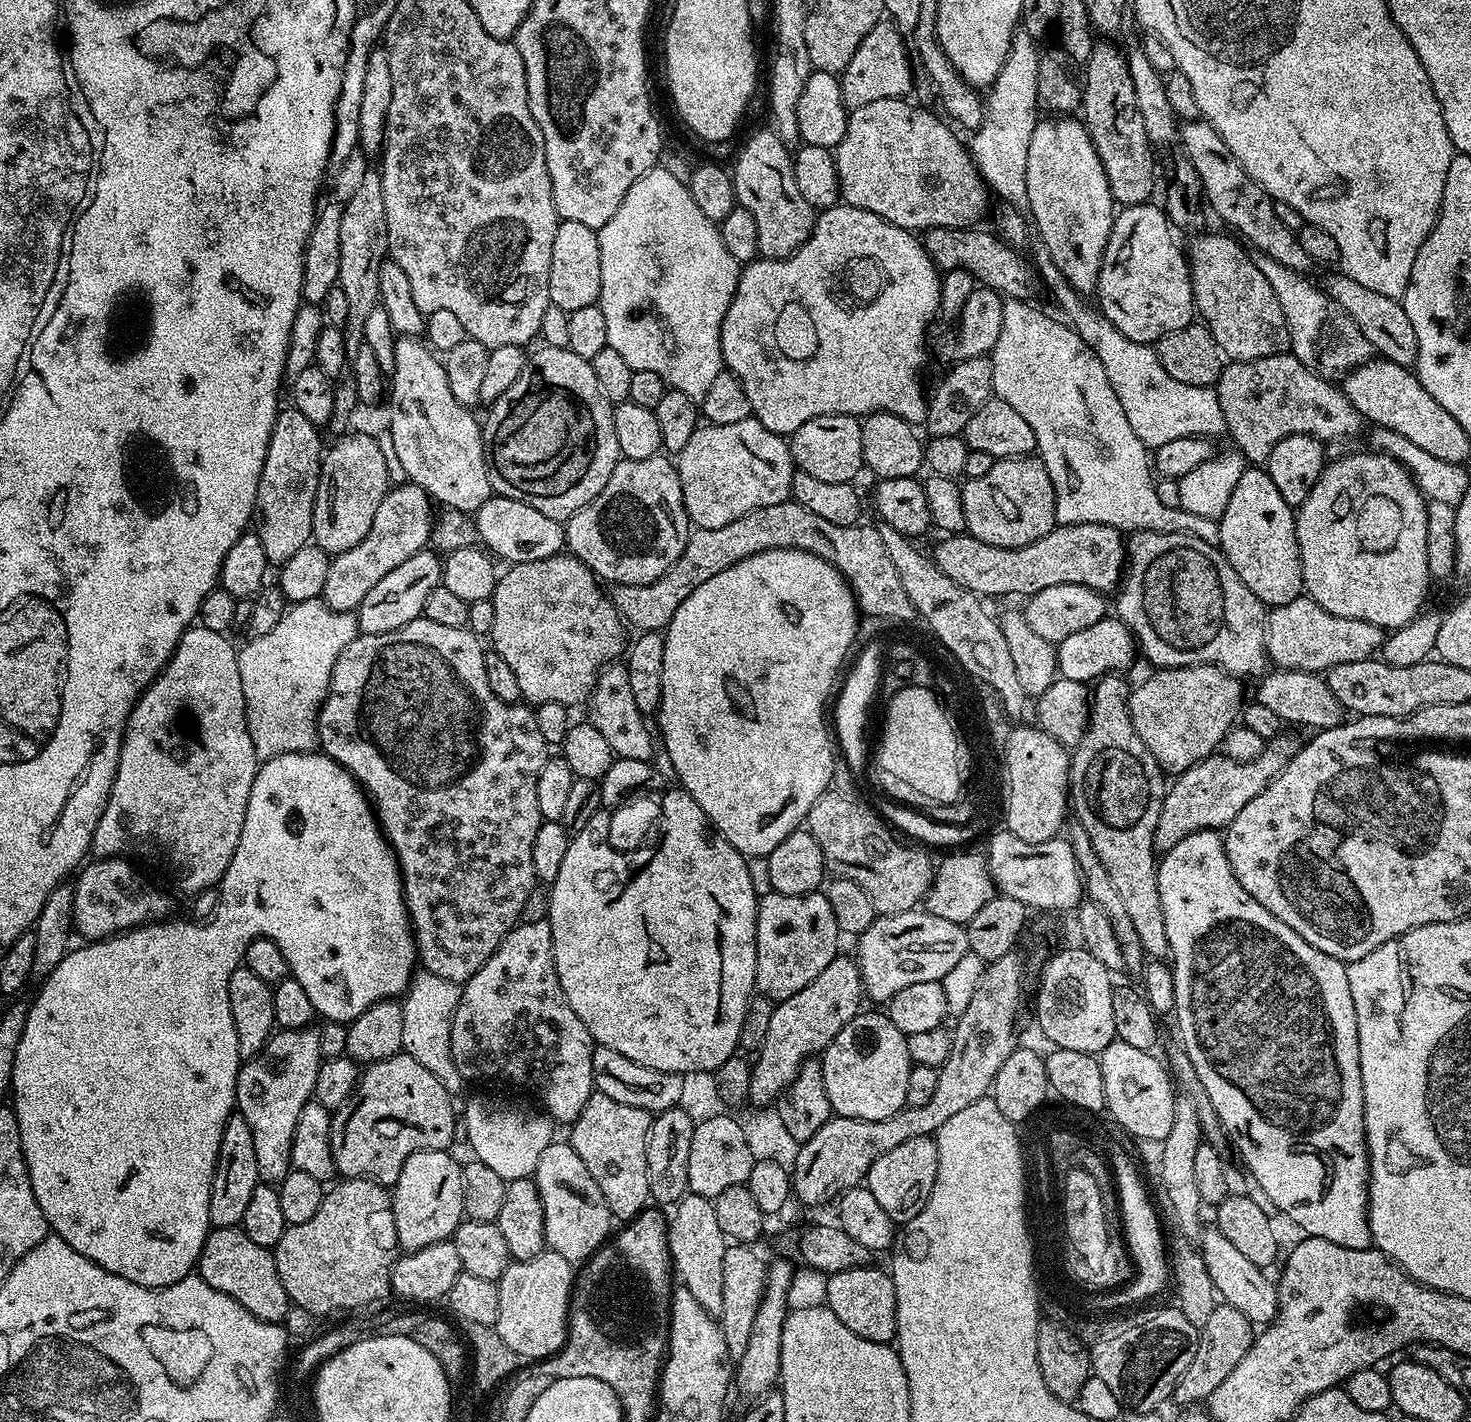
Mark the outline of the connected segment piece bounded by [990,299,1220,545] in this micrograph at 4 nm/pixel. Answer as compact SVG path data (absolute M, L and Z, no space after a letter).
M1005 299L1004 309L1002 310L1002 334L998 334L998 342L991 350L992 365L994 366L994 382L992 390L994 396L1006 402L1013 410L1018 410L1022 414L1023 421L1030 426L1036 439L1035 451L1038 453L1039 460L1046 466L1050 474L1050 482L1056 491L1056 522L1062 524L1105 524L1114 526L1131 534L1139 532L1173 532L1174 534L1190 534L1194 538L1202 538L1202 542L1210 542L1219 545L1220 525L1217 521L1207 520L1198 514L1188 514L1183 508L1167 508L1158 502L1158 490L1154 479L1154 468L1150 463L1149 449L1145 448L1144 443L1134 434L1130 426L1130 421L1126 418L1126 413L1122 410L1122 402L1118 402L1118 394L1114 394L1114 386L1110 386L1110 378L1106 378L1106 370L1102 362L1094 354L1094 350L1087 342L1080 337L1063 319L1055 320L1052 316L1047 316L1040 308L1035 308L1034 303L1028 300Z

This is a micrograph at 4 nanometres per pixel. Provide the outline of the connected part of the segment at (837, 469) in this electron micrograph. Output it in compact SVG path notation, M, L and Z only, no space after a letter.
M826 414L810 418L810 422L802 422L798 430L790 437L793 465L799 471L810 474L822 482L842 482L852 484L855 476L864 468L864 455L862 454L862 430L861 421L855 416L843 416L842 414Z

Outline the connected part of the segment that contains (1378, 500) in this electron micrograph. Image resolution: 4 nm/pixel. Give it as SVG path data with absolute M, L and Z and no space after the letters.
M1352 452L1349 456L1338 457L1333 464L1332 461L1325 463L1318 482L1314 482L1306 502L1299 505L1296 512L1296 537L1304 575L1304 592L1314 602L1318 602L1322 610L1330 610L1330 614L1338 614L1342 618L1358 618L1362 622L1374 622L1385 630L1406 627L1420 615L1425 607L1424 595L1427 594L1428 583L1430 583L1426 546L1426 522L1428 521L1426 497L1421 494L1420 487L1412 480L1412 475L1405 470L1403 463L1395 455L1392 456L1387 456L1384 452Z

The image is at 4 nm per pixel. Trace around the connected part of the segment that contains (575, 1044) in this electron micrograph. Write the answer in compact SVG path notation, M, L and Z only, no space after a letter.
M547 920L517 923L506 938L502 938L498 950L486 958L486 966L465 980L462 987L461 1000L454 1010L450 1026L450 1053L462 1080L496 1079L517 1084L540 1099L539 1107L557 1125L570 1126L574 1123L594 1091L594 1041L590 1030L582 1026L582 1018L570 1010L566 994L562 994L554 966L552 931Z

